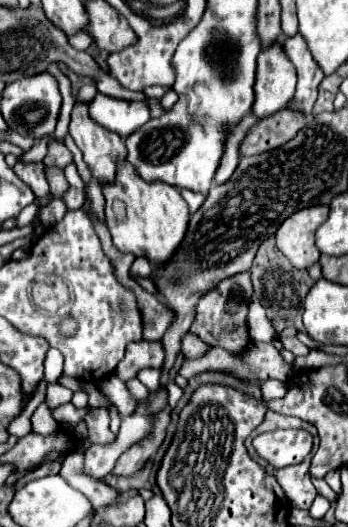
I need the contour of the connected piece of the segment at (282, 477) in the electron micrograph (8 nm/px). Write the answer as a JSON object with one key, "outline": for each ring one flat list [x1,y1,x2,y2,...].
{"outline":[[312,453,300,465,290,465,290,467,284,467,284,469,276,469,276,467,272,467,268,461,264,461,260,457,260,465,278,479,278,483,282,485,282,489,288,495,288,501,294,507,306,509,306,511,310,509,314,497,318,495,312,481,310,481,310,473,308,473,310,457,312,457]]}

